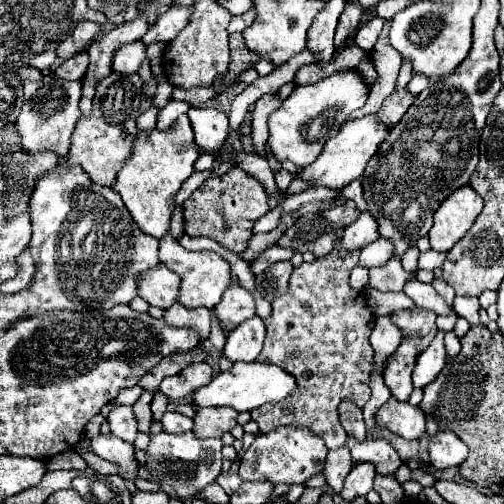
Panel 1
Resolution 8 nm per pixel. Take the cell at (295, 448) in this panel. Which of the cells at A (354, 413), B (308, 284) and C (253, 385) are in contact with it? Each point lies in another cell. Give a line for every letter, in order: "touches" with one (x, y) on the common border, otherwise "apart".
A: apart
B: touches (303, 428)
C: apart

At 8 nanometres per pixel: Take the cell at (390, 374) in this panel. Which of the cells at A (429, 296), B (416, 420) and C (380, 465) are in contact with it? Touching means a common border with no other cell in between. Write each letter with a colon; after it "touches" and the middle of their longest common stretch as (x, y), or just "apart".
A: touches (427, 309)
B: touches (399, 399)
C: apart

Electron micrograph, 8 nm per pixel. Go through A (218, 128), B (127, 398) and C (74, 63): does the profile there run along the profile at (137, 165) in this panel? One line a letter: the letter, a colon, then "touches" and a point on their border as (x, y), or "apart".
A: touches (193, 133)
B: apart
C: apart

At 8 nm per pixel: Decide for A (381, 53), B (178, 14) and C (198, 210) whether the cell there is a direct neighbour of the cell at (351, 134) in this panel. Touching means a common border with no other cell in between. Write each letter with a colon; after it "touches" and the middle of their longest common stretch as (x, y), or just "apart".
A: touches (360, 116)
B: apart
C: apart

